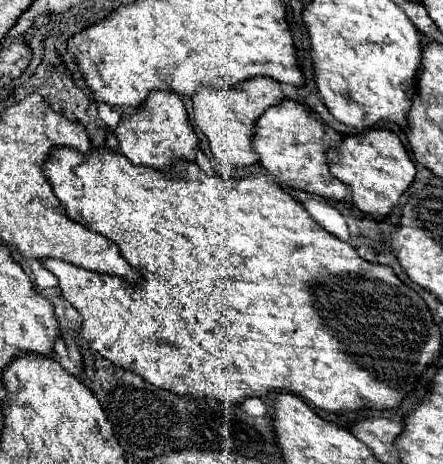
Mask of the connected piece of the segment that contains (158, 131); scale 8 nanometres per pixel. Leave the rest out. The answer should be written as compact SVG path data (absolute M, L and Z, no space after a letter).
M152 91L140 107L128 115L122 115L114 133L118 137L118 151L124 157L136 165L148 165L164 173L170 173L170 167L178 161L178 157L194 161L196 155L194 147L198 145L198 137L188 121L180 95L174 91Z

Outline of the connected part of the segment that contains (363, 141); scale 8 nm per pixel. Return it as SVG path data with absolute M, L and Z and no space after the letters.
M370 129L364 135L344 135L340 145L326 153L330 173L352 189L354 205L374 219L384 219L416 175L414 161L390 129Z

